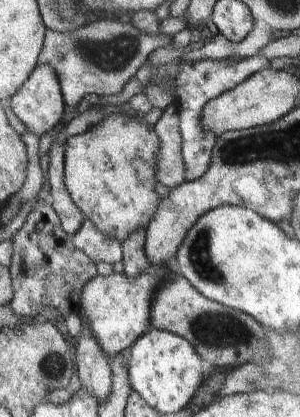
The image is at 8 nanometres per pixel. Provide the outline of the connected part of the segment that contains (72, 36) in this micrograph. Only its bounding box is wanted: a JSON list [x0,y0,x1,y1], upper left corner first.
[37,19,172,123]

